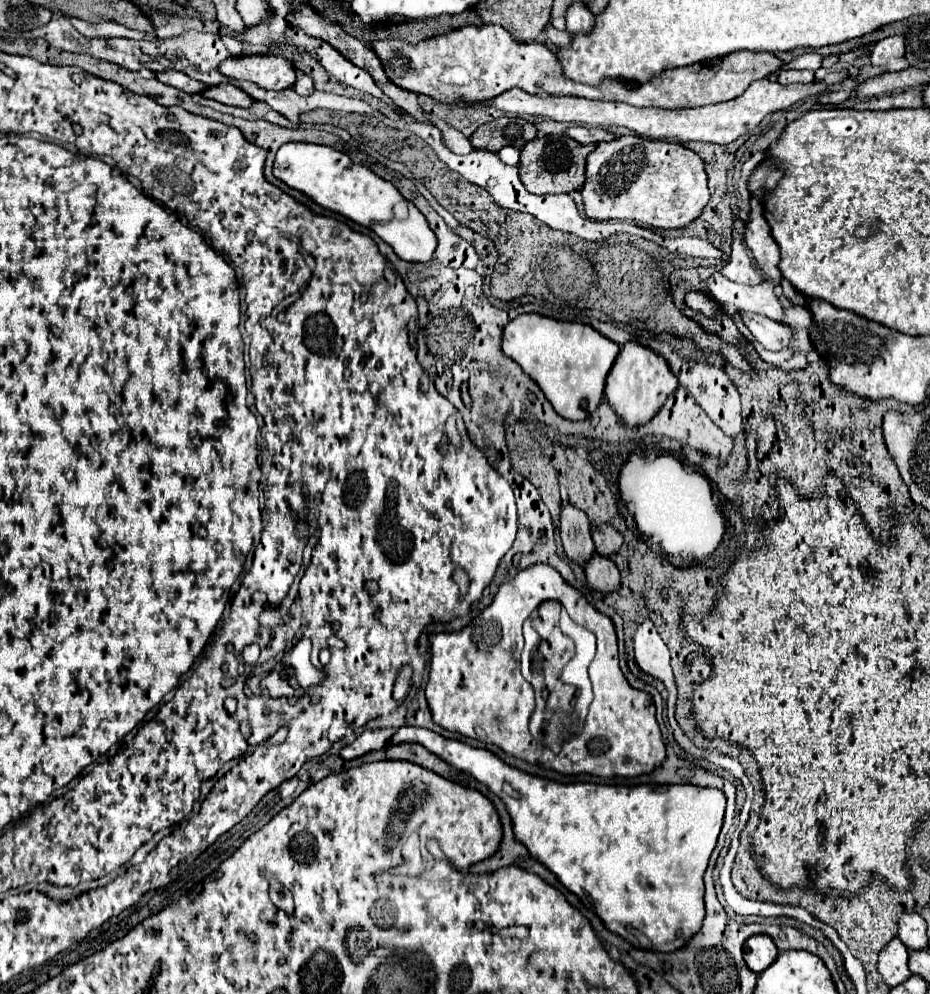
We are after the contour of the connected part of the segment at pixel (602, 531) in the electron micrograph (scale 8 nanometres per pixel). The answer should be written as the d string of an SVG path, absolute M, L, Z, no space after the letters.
M600 526L600 528L594 528L592 530L592 538L594 538L594 544L596 544L596 552L600 556L614 556L620 546L624 544L624 538L622 534L614 528L614 526Z

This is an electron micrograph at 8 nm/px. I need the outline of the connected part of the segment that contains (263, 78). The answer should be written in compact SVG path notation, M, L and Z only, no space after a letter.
M230 56L218 66L218 72L222 72L228 78L254 82L260 88L266 88L266 90L284 90L284 88L292 86L294 80L296 80L292 64L288 60L284 60L284 58L280 58L280 56L240 56L240 58Z

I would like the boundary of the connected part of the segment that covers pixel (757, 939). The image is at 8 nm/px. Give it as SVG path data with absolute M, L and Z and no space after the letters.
M754 934L744 942L744 960L750 970L760 974L766 970L778 954L778 948L774 946L774 940L768 934Z

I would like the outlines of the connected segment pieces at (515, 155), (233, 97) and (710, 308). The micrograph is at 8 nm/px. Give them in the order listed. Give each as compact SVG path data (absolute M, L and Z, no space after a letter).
M506 146L498 152L498 156L502 158L504 164L518 164L520 162L520 150L514 146Z
M222 84L222 86L212 86L204 94L204 98L212 98L216 102L228 104L228 106L238 106L238 108L250 108L254 104L254 98L248 96L244 90L232 86L232 84Z
M688 292L688 294L686 294L686 304L688 304L690 308L694 308L696 312L706 314L708 318L716 316L716 304L714 304L710 298L706 298L706 296L698 294L698 292Z

